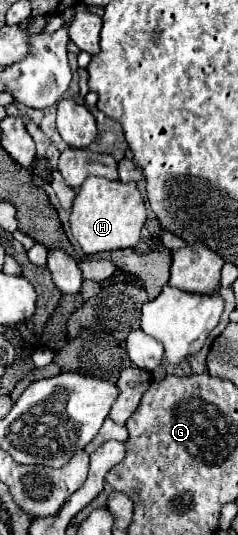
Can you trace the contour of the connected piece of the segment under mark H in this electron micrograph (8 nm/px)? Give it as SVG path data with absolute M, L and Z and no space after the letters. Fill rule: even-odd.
M89 176L77 192L71 208L69 230L83 254L99 254L105 250L125 250L135 248L141 240L141 228L147 220L145 202L135 184L111 182L99 176Z

